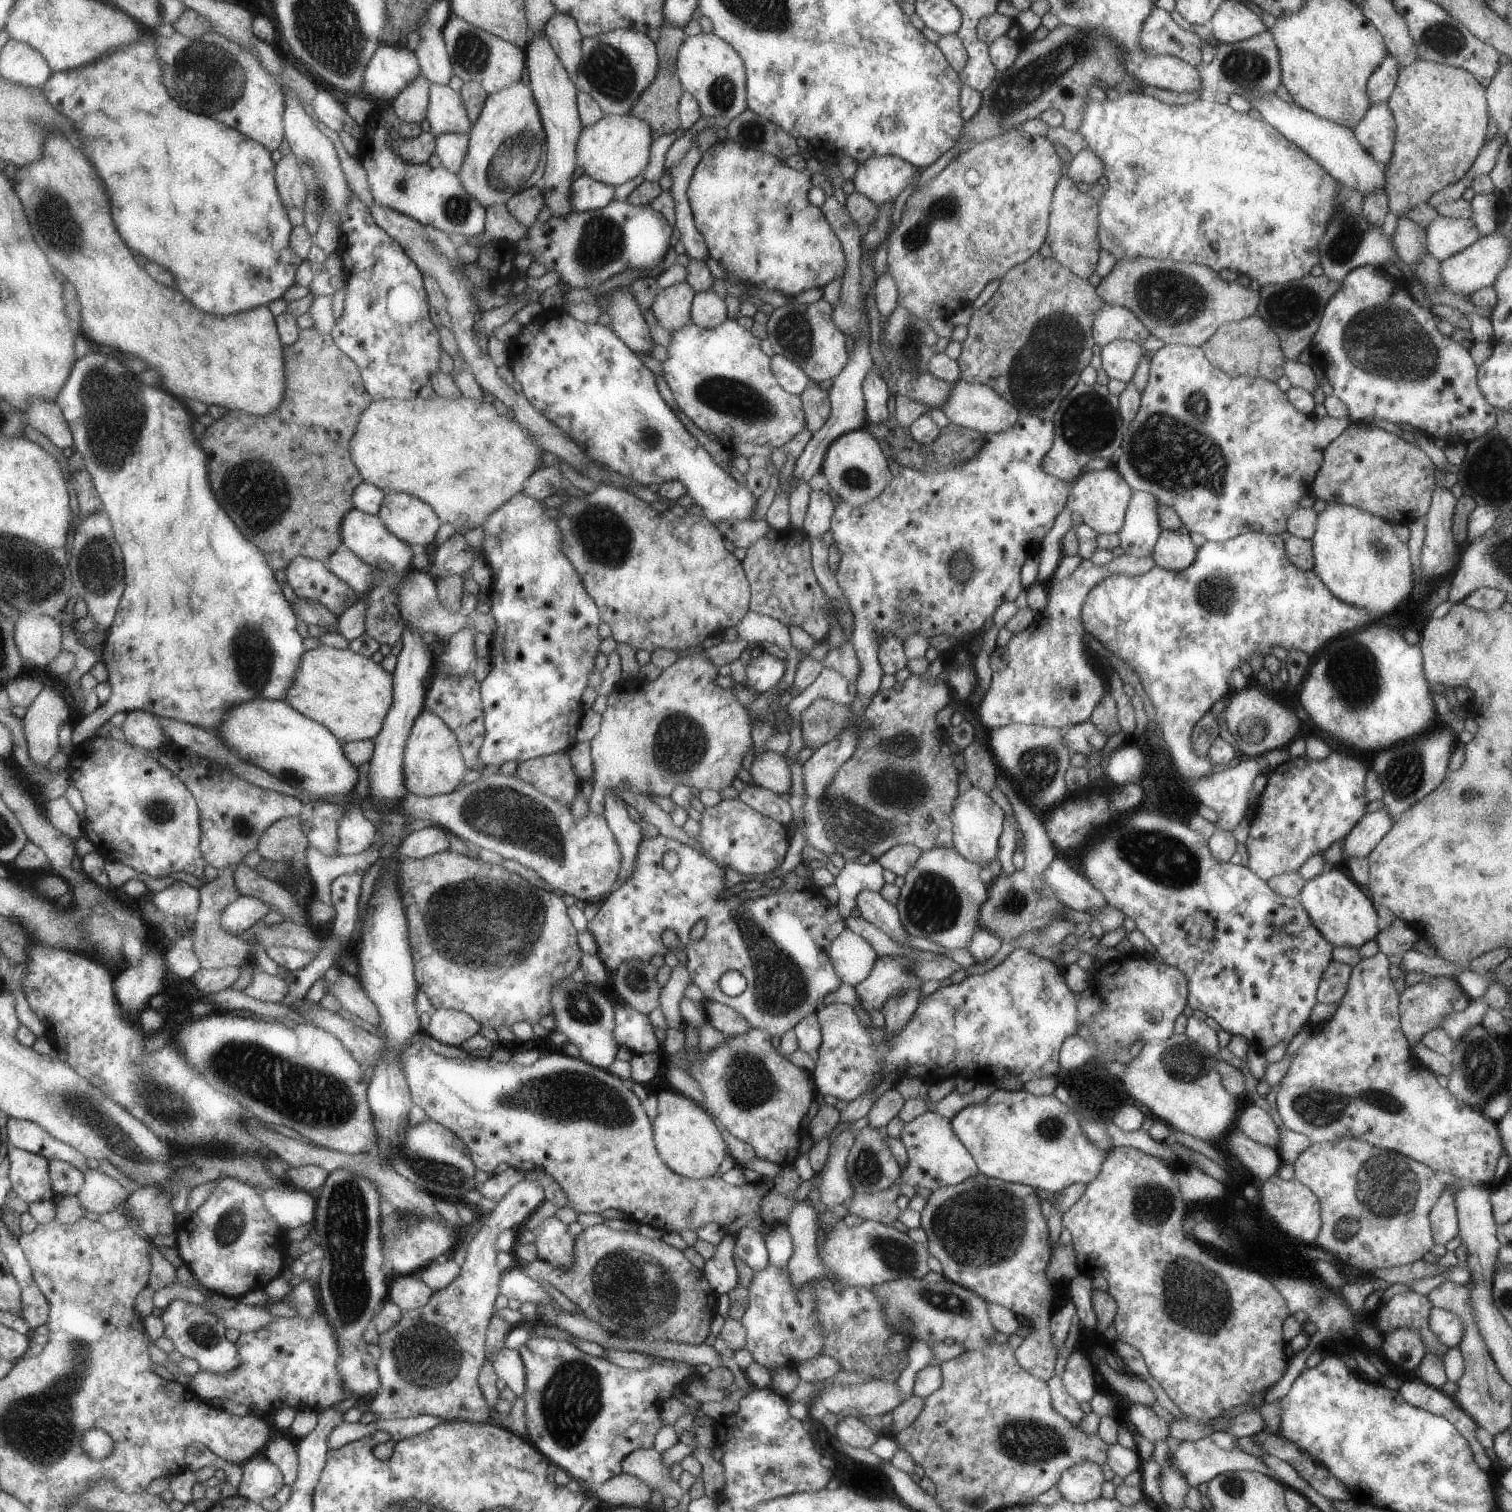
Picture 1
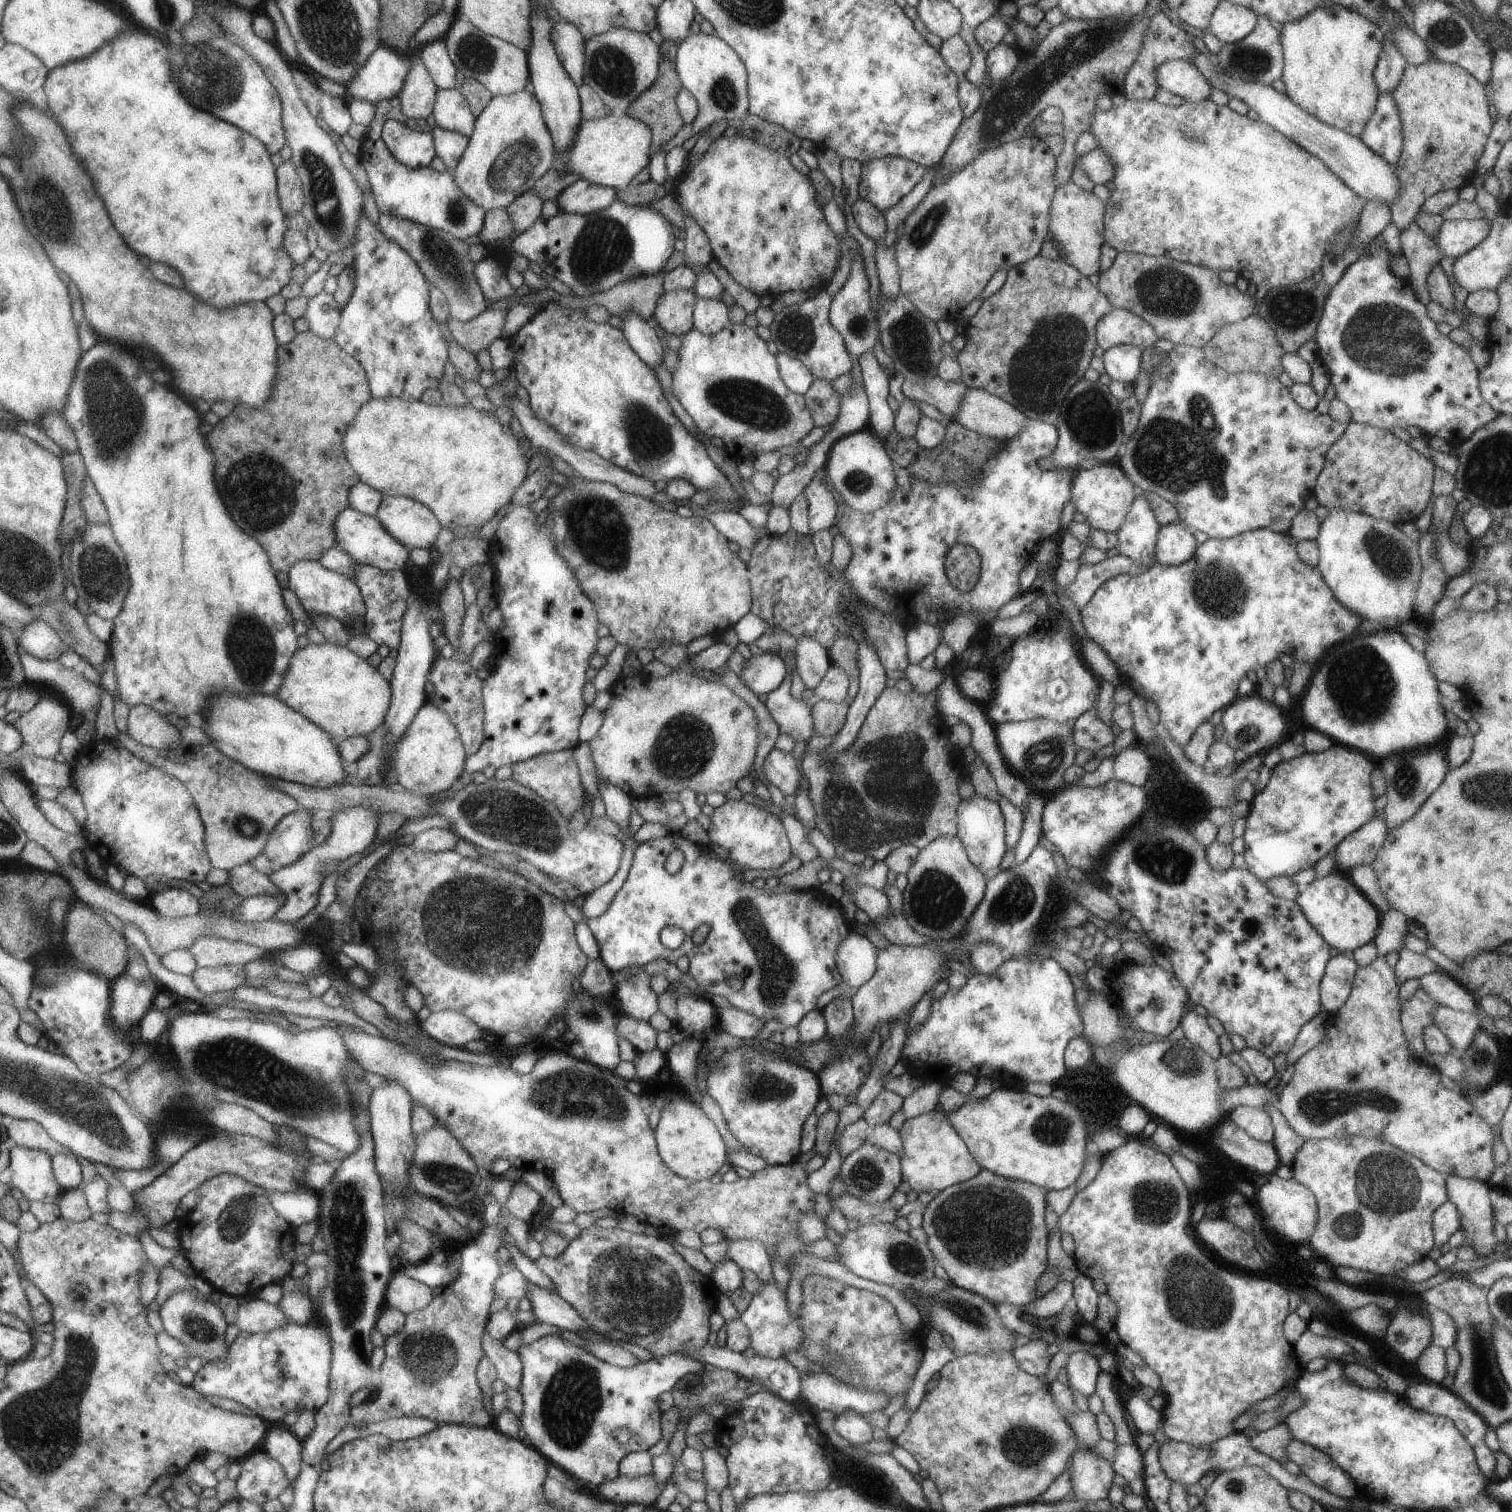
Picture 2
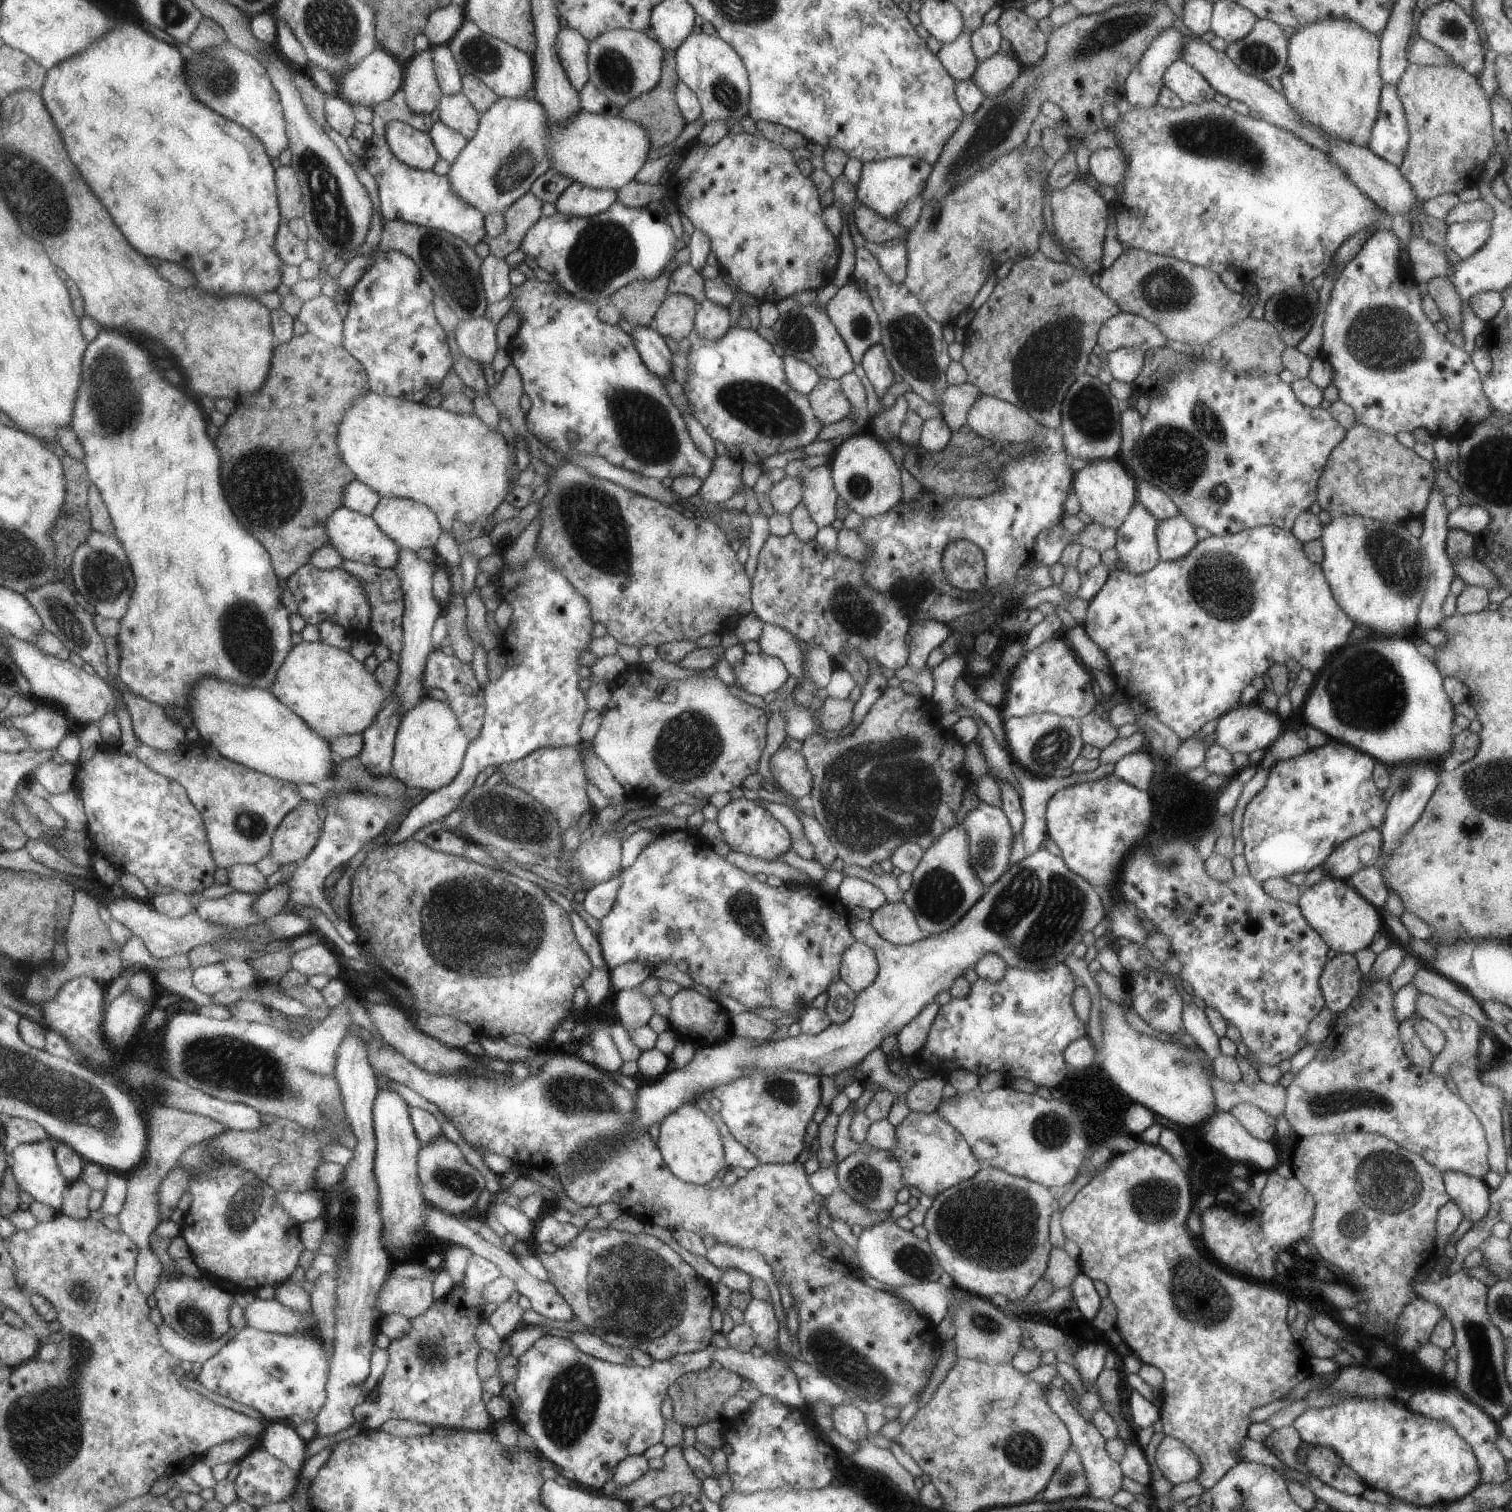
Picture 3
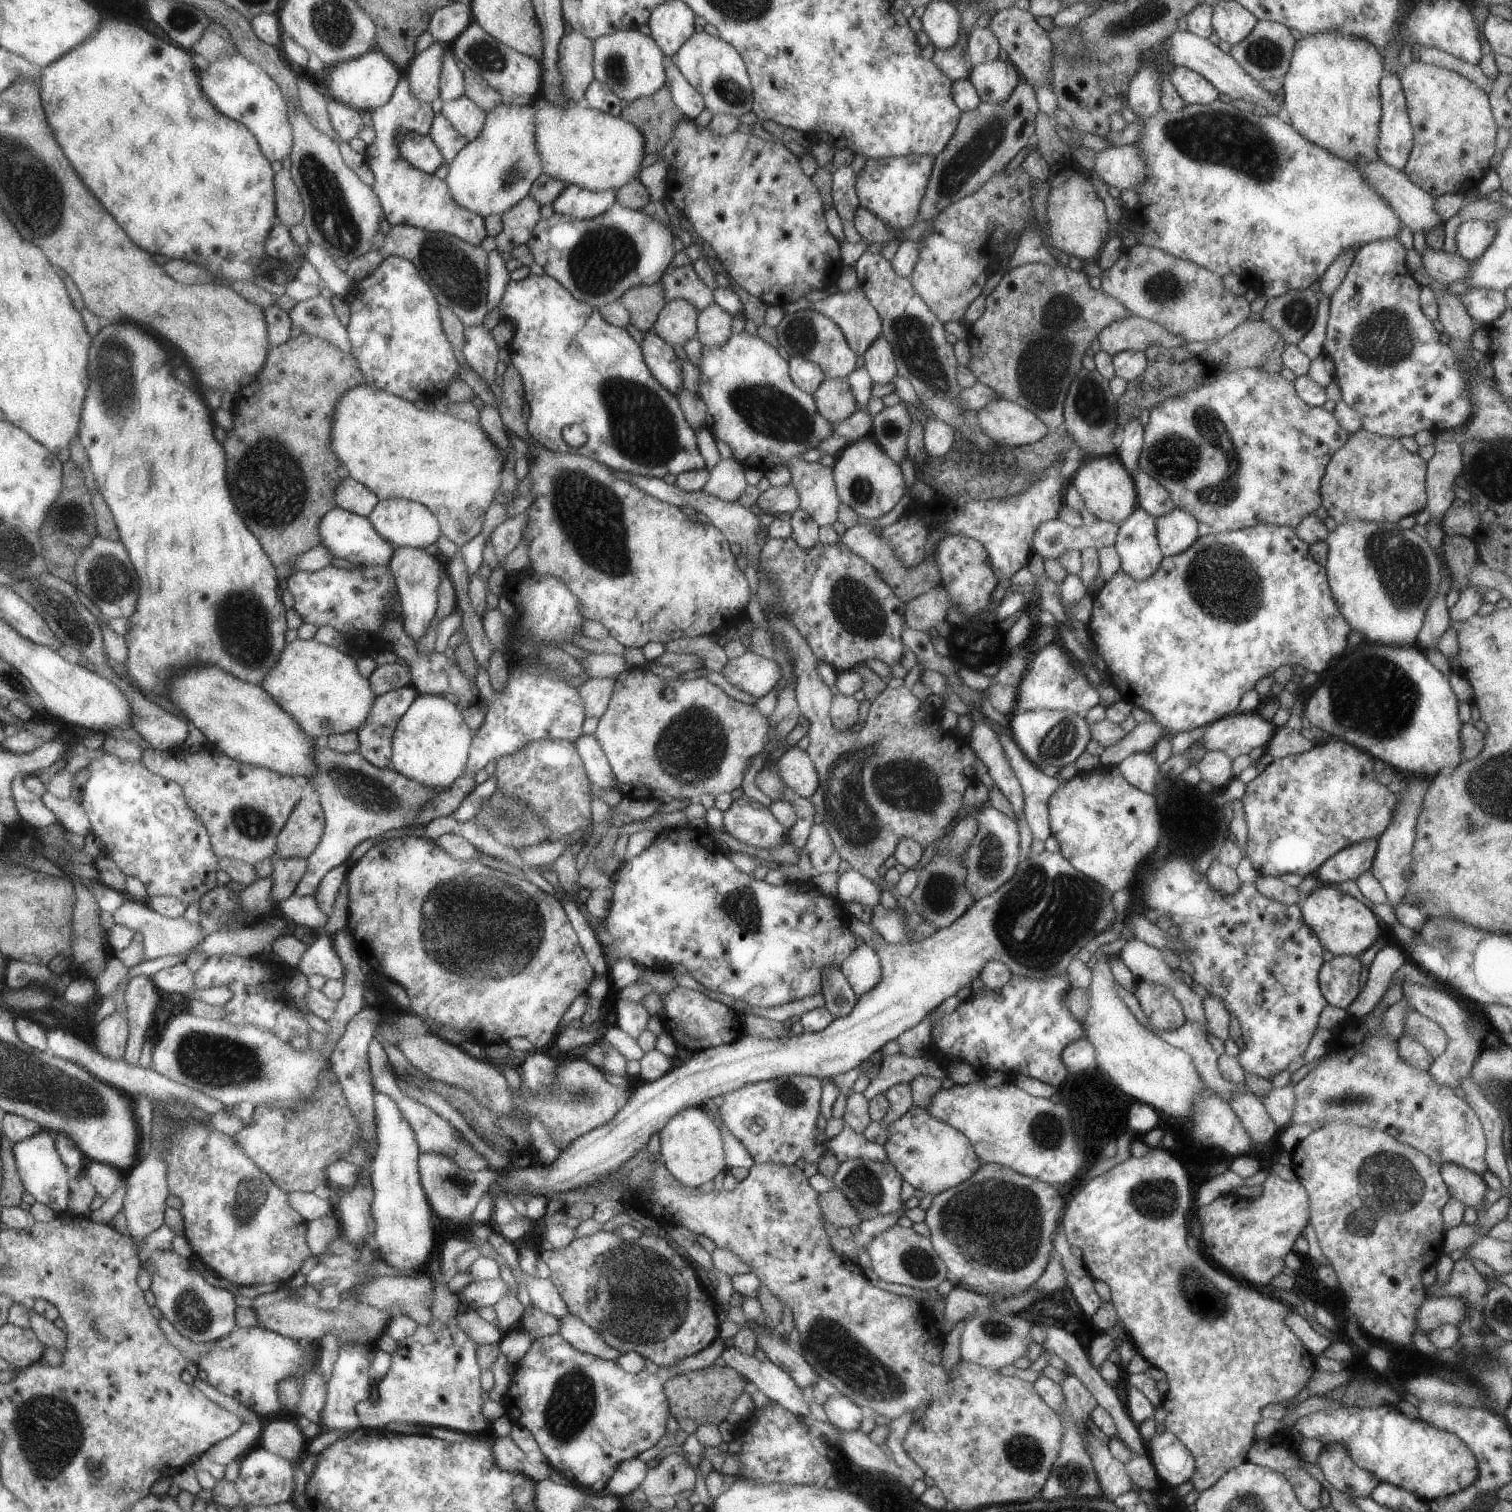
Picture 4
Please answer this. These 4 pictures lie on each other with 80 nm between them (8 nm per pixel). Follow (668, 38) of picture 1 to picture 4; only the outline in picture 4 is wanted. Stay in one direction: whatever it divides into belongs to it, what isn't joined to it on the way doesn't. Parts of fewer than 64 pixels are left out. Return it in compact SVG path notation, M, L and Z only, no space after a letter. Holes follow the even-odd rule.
M666 84L652 96L627 102L621 117L643 134L645 154L654 154L673 137L674 128L684 114L676 106Z

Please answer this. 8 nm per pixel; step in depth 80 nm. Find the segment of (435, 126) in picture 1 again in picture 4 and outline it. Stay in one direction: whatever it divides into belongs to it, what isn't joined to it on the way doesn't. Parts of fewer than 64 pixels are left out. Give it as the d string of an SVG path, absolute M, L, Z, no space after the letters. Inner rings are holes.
M466 95L453 101L443 101L441 112L468 142L482 132L486 122L487 111Z

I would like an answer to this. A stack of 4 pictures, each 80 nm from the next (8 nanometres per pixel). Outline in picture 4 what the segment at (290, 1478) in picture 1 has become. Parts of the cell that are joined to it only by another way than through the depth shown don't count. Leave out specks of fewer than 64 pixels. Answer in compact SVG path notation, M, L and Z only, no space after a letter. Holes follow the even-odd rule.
M274 1418L263 1428L261 1437L260 1446L289 1461L302 1458L302 1455L307 1452L309 1442L296 1422L292 1420Z

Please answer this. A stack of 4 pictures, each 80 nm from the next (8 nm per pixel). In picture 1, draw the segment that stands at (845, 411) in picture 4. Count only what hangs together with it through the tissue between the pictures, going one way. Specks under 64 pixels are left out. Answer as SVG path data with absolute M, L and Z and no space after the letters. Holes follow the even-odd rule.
M813 381L802 392L801 400L806 420L806 429L817 432L830 418L830 400L828 392L822 390L818 383Z

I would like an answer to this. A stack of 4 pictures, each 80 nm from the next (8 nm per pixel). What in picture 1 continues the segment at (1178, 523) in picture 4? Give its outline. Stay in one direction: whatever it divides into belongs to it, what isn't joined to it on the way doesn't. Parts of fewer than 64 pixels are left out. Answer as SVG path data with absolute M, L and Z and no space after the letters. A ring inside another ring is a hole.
M1163 530L1154 548L1153 560L1157 567L1172 572L1186 570L1197 558L1198 550L1189 533Z

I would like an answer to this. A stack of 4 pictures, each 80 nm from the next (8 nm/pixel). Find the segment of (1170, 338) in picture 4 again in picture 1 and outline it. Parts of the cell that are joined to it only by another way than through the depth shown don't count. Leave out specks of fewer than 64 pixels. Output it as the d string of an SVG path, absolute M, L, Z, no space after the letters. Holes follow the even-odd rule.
M1107 303L1100 310L1096 310L1092 332L1094 343L1101 347L1117 339L1130 340L1139 344L1151 335L1146 330L1146 326L1143 326L1130 310Z

